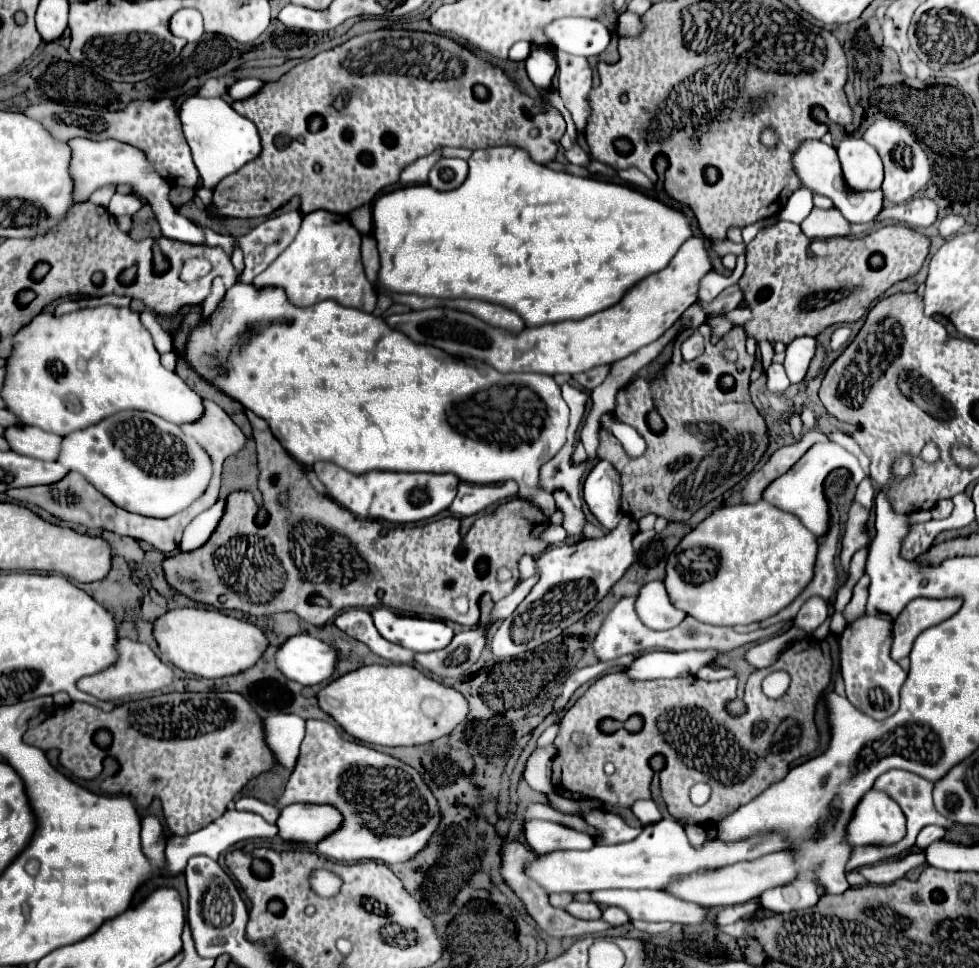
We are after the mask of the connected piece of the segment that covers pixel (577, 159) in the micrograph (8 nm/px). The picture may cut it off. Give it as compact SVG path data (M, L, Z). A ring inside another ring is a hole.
M574 145L572 149L568 149L568 151L564 151L564 155L566 155L566 159L570 161L570 163L574 163L574 165L588 165L588 155L578 147L578 145Z

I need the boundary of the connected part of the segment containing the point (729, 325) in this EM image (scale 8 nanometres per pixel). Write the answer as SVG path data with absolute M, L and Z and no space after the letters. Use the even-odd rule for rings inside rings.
M708 314L706 323L712 329L712 337L710 337L712 343L718 343L730 329L734 329L734 323L730 322L723 314Z

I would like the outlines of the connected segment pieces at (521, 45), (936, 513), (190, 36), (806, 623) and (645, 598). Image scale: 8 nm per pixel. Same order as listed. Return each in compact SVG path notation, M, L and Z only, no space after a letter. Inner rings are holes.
M518 41L518 43L514 43L514 45L510 47L510 53L508 53L508 57L510 57L512 61L524 61L528 55L530 55L530 43L528 43L528 41Z
M943 499L930 510L932 518L946 518L953 510L953 502L951 499Z
M180 9L170 19L170 31L176 37L184 37L186 41L198 41L204 33L202 15L196 9Z
M810 599L799 611L794 620L798 629L806 633L814 633L828 617L828 607L824 599Z
M650 581L636 599L636 613L650 629L672 629L686 619L686 611L676 609L668 597L664 581Z

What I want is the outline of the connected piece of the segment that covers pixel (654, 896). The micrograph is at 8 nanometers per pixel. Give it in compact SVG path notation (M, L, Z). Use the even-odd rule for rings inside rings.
M594 891L592 899L598 905L616 905L628 911L630 919L642 921L670 921L682 925L700 925L706 921L710 907L688 903L664 891Z

